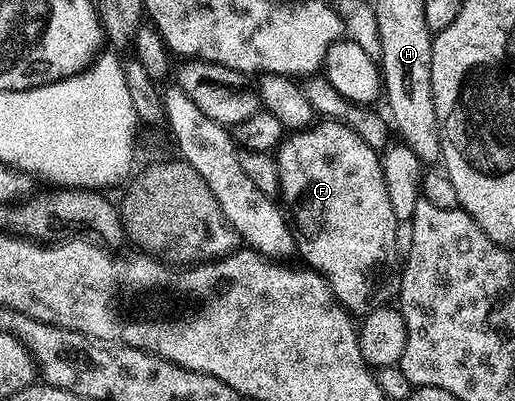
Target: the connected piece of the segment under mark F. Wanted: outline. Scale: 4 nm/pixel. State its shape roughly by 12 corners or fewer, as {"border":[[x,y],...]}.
{"border":[[337,120],[277,147],[297,257],[365,316],[397,295],[379,151]]}

